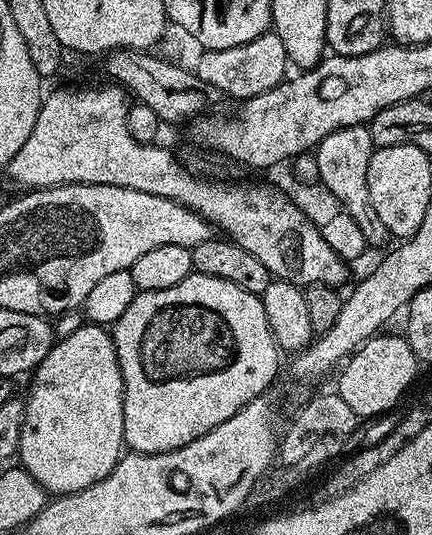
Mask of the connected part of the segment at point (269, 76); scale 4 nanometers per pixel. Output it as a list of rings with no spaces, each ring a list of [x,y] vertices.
[[[274,30],[253,38],[253,42],[245,42],[241,46],[229,46],[229,50],[207,50],[202,53],[193,71],[199,75],[201,82],[209,82],[209,86],[217,86],[224,97],[242,102],[257,94],[265,94],[265,90],[273,90],[273,86],[284,83],[288,75],[289,61],[285,54],[285,46],[281,38],[277,38]]]

